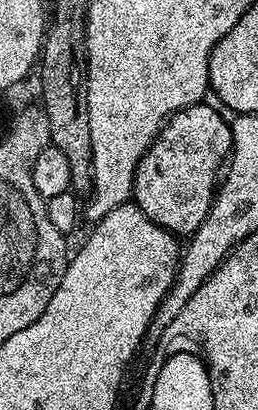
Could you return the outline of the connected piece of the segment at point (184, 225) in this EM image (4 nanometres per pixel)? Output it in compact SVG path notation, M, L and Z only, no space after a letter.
M200 104L179 110L168 118L166 124L159 130L153 144L141 156L135 169L135 188L133 201L136 206L149 216L162 230L167 230L176 236L190 236L205 220L211 202L215 199L217 183L221 171L231 153L231 122L222 114Z

